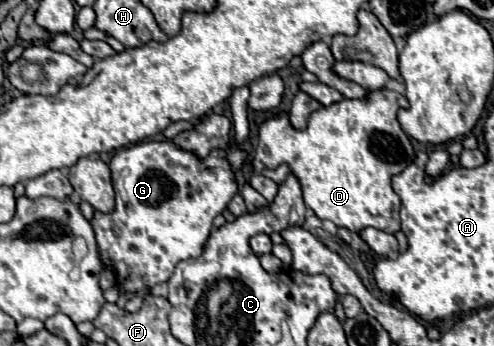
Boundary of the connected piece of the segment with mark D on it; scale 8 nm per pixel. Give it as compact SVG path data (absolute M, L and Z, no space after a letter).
M377 90L369 100L347 100L319 108L305 130L295 130L287 114L267 120L259 128L259 144L251 156L255 172L289 164L301 180L303 200L321 220L331 220L351 232L371 226L389 234L399 230L401 200L391 188L391 178L415 160L411 138L397 122L397 110L407 106L399 92Z

